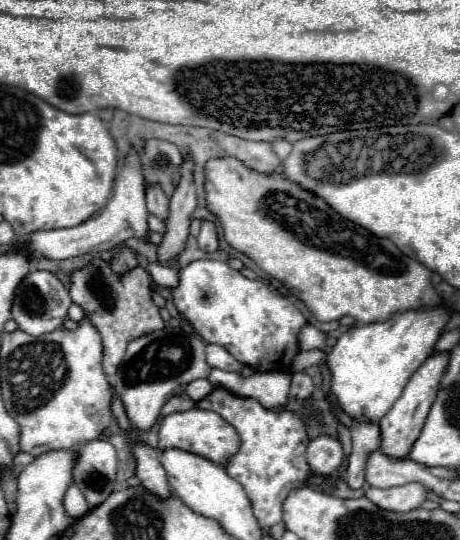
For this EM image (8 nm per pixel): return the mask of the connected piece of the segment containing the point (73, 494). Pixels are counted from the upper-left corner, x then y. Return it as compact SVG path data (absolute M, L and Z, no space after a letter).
M74 484L68 488L68 492L64 496L64 506L66 506L66 512L74 518L80 518L90 510L90 506L86 504L86 498L82 496L80 488L74 486Z

